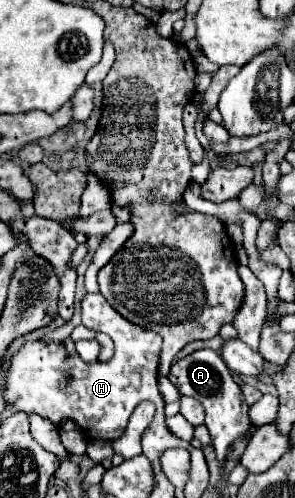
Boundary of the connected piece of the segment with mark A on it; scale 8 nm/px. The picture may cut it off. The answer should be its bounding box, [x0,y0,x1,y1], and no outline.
[167,349,253,465]

